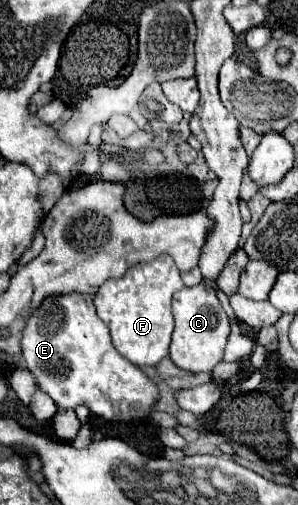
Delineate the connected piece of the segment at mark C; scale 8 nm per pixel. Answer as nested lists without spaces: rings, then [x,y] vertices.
[[[198,283],[194,287],[184,287],[174,293],[172,313],[176,321],[170,343],[172,361],[184,371],[194,371],[194,373],[212,371],[222,361],[226,337],[230,333],[228,317],[216,299],[216,293],[204,283]]]

